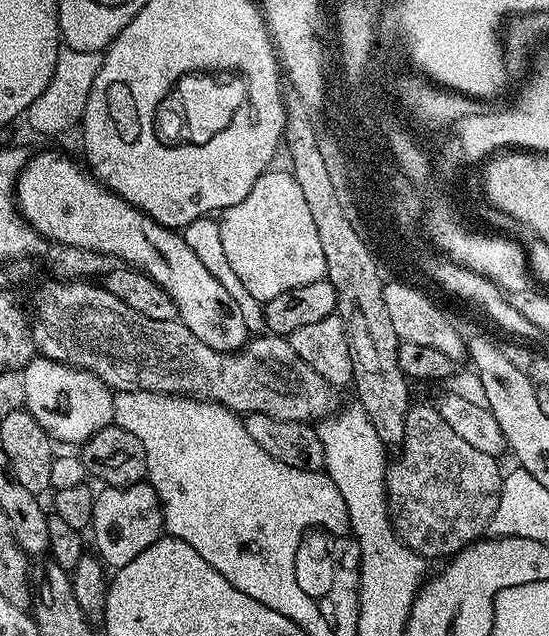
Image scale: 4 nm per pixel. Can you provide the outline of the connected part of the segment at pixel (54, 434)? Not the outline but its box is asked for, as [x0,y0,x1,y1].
[23,356,113,444]

